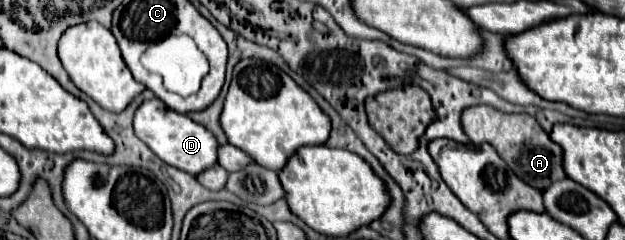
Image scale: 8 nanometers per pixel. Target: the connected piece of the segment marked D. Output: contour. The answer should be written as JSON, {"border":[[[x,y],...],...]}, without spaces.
{"border":[[[161,99],[145,101],[135,113],[133,127],[135,127],[135,135],[143,143],[147,143],[149,149],[159,159],[163,159],[167,165],[173,165],[173,167],[183,169],[191,175],[197,175],[197,173],[201,173],[217,163],[219,143],[217,143],[215,135],[209,129],[205,129],[203,125],[189,119],[187,115],[169,109]]]}

